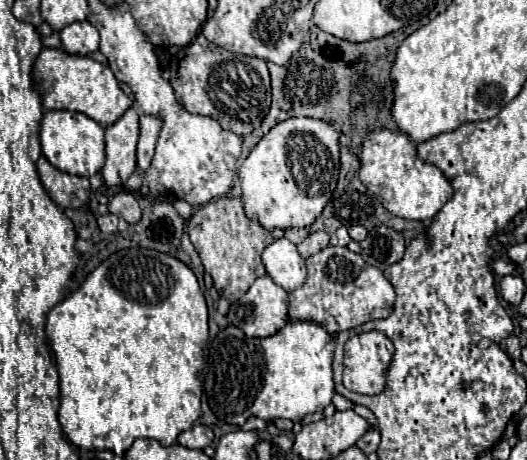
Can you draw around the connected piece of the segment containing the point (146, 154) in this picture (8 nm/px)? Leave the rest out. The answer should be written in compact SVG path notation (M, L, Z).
M140 116L140 140L138 140L138 152L136 152L136 158L138 158L136 168L142 174L150 168L160 126L162 122L156 116Z

